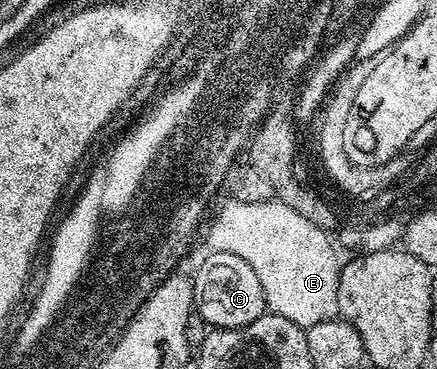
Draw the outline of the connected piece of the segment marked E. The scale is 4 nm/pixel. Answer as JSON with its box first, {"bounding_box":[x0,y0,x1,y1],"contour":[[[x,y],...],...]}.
{"bounding_box":[206,199,342,329],"contour":[[[240,199],[234,202],[223,206],[224,219],[228,223],[222,219],[224,225],[215,227],[209,222],[206,233],[212,236],[212,246],[220,235],[228,235],[224,247],[236,249],[234,255],[242,257],[254,269],[265,294],[267,310],[305,329],[337,318],[342,259],[336,256],[337,248],[334,243],[332,248],[328,240],[329,232],[279,201],[251,203]]]}

